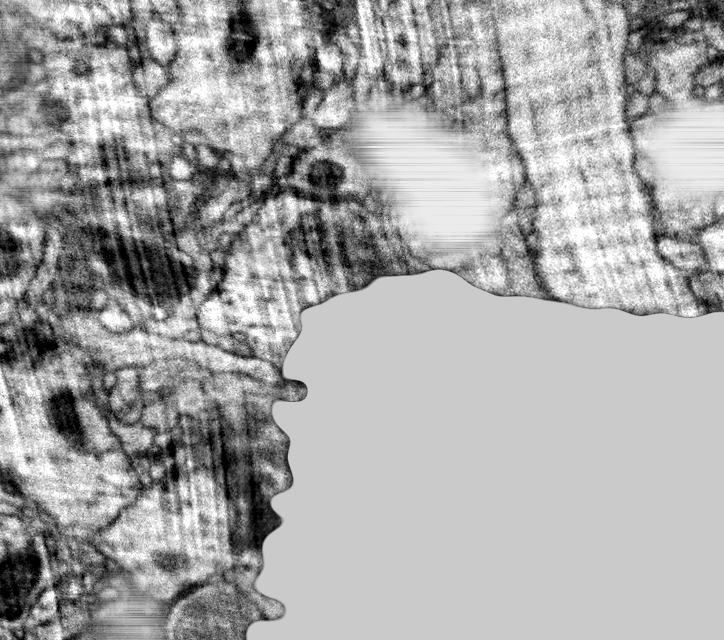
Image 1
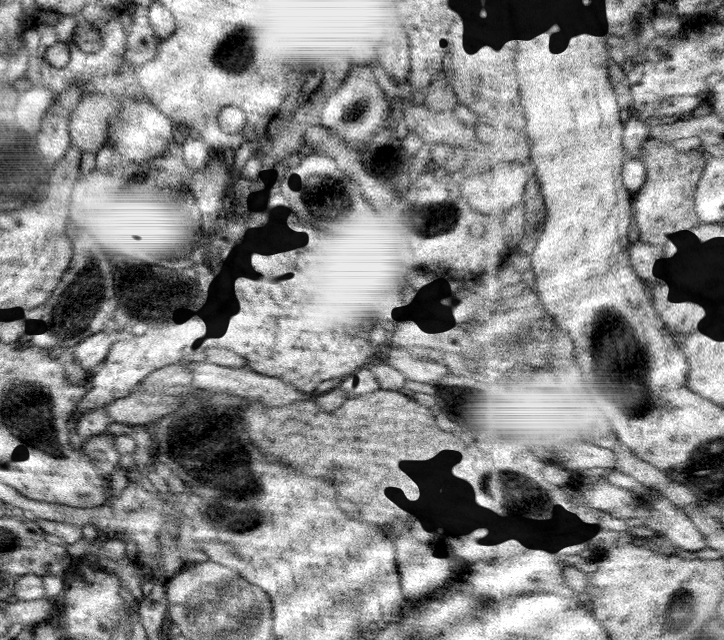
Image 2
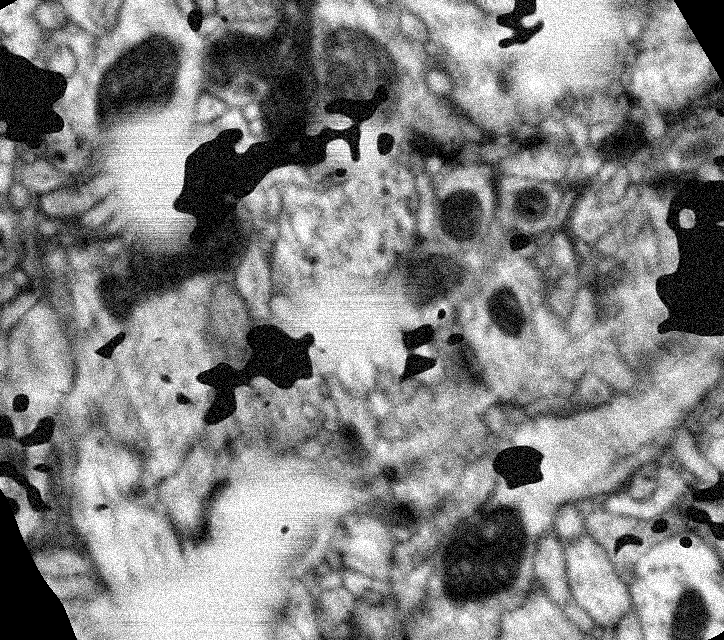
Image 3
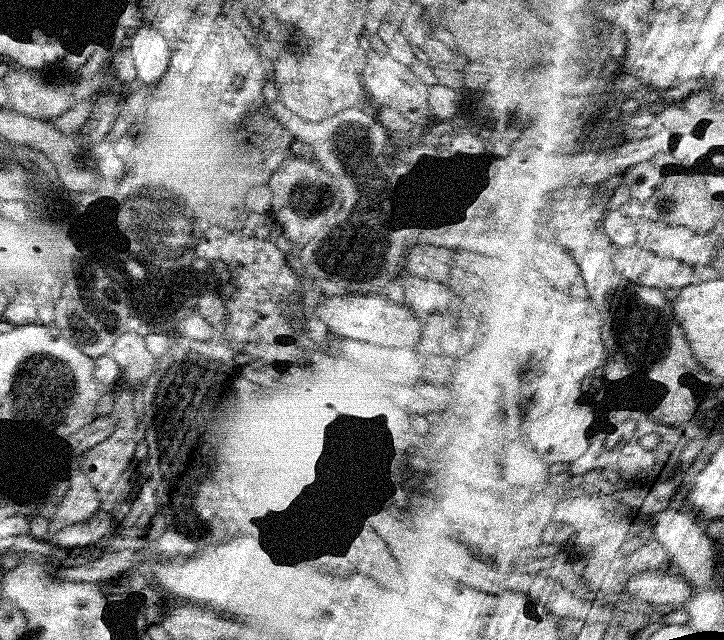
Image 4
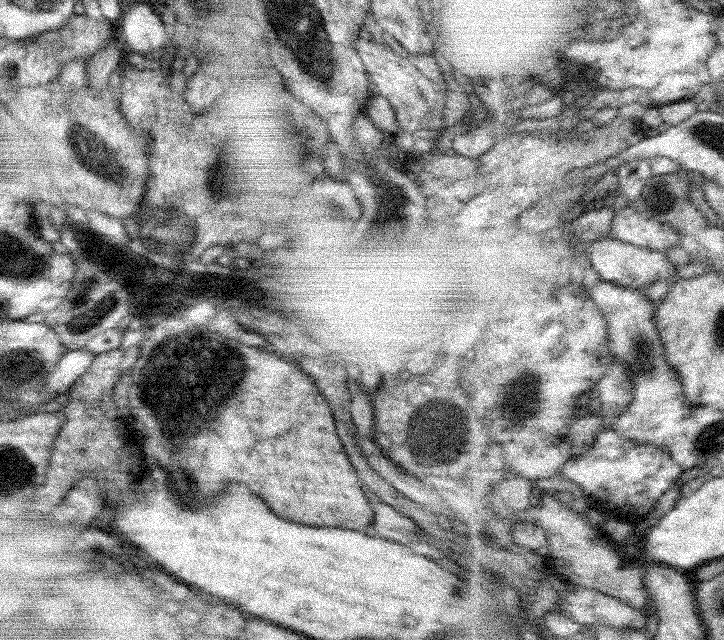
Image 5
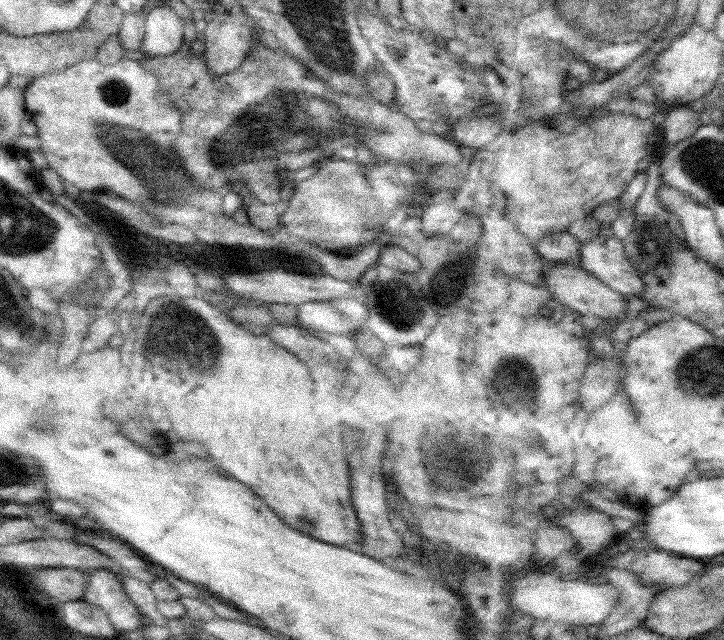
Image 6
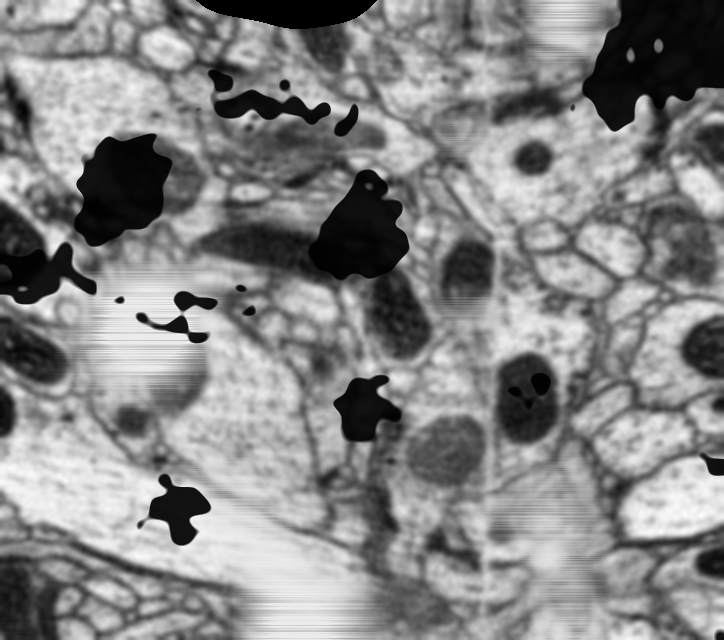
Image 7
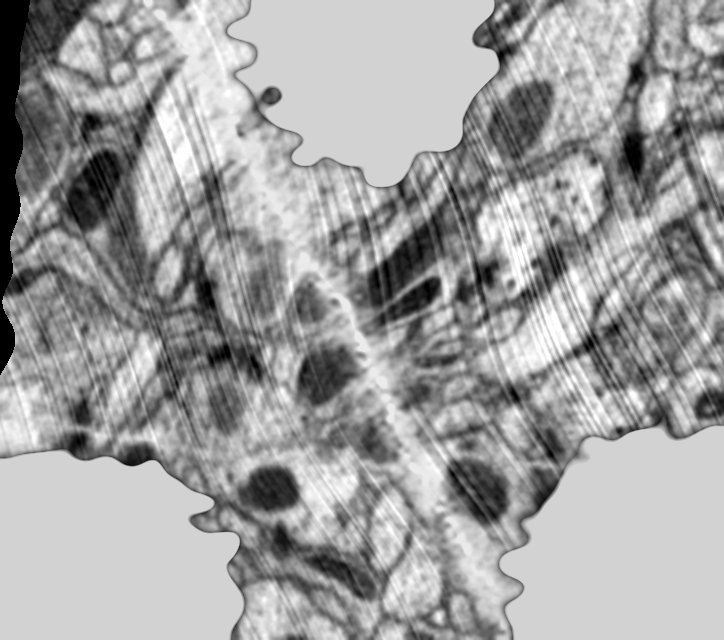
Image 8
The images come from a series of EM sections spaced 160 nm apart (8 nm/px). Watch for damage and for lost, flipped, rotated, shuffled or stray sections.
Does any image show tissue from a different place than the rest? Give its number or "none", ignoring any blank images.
none

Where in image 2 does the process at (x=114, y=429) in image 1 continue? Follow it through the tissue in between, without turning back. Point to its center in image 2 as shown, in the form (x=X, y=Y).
(x=98, y=448)

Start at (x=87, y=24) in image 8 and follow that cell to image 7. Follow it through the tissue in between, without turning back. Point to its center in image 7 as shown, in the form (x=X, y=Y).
(x=137, y=638)

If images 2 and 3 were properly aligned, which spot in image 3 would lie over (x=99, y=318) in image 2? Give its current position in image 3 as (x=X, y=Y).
(x=246, y=87)

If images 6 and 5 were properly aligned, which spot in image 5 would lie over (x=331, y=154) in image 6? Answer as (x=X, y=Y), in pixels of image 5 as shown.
(x=329, y=179)

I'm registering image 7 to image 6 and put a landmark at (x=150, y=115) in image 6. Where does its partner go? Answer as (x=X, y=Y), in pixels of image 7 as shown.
(x=154, y=123)

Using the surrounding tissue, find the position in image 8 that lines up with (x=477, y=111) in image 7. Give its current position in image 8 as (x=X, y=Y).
(x=538, y=452)

